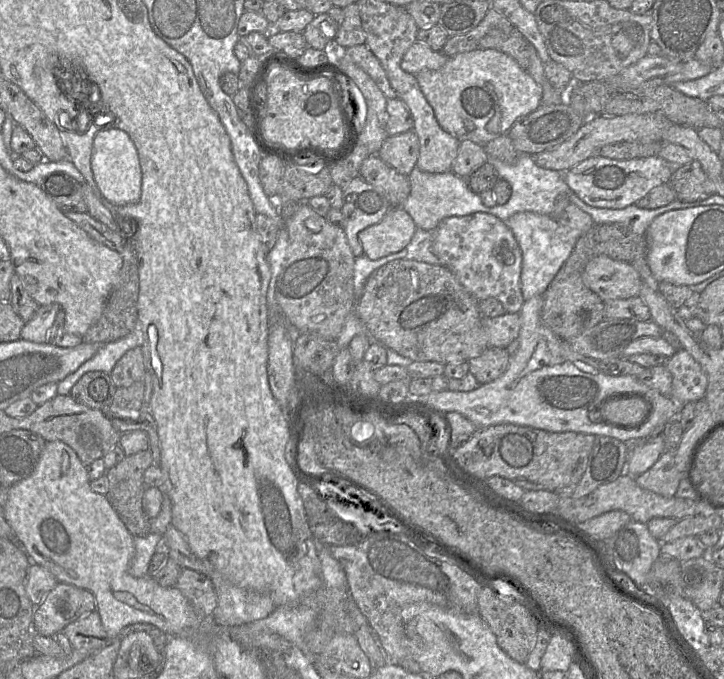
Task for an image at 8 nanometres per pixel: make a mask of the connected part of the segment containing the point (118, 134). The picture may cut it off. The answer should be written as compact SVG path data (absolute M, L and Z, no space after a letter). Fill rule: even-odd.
M109 126L96 134L93 142L91 167L99 192L108 202L124 206L139 201L142 185L141 166L136 147L125 131Z

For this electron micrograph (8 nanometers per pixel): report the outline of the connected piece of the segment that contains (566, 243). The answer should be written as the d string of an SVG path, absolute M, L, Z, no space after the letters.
M528 211L516 213L504 222L512 231L522 252L520 285L524 299L543 295L584 233L559 224L550 215Z

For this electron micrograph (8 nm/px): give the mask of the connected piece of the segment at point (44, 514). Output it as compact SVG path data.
M61 441L46 442L34 471L27 478L10 487L9 490L8 500L4 507L3 515L13 530L16 542L26 551L32 563L47 568L54 574L58 582L87 589L93 593L96 600L96 611L101 617L103 627L109 639L114 639L124 627L136 623L152 624L161 630L167 637L178 636L193 629L198 629L202 619L195 613L189 601L180 590L176 587L163 587L159 585L151 574L141 578L136 578L130 575L129 567L134 556L134 537L131 535L108 498L91 489L90 481L88 468L83 465L76 452L70 446Z

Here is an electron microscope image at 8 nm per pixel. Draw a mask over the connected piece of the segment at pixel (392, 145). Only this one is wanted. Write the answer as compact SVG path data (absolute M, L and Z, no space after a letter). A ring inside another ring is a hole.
M413 131L388 136L377 155L402 175L408 176L416 167L419 156L419 139Z

